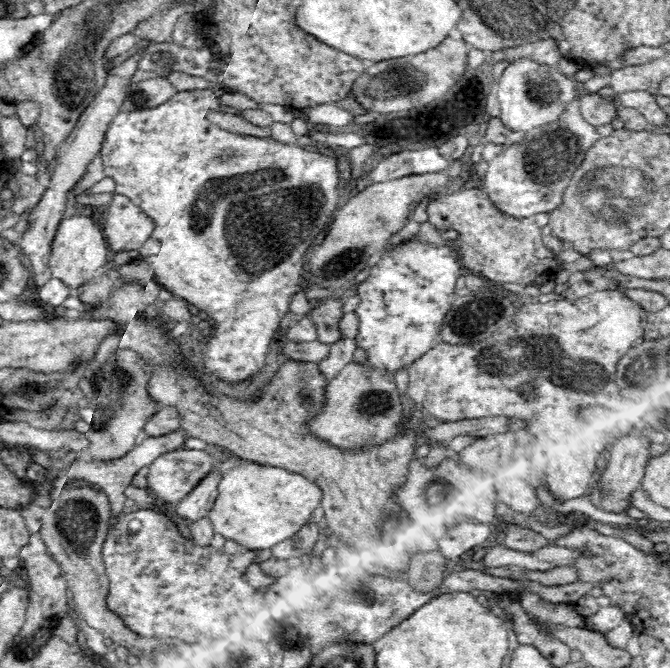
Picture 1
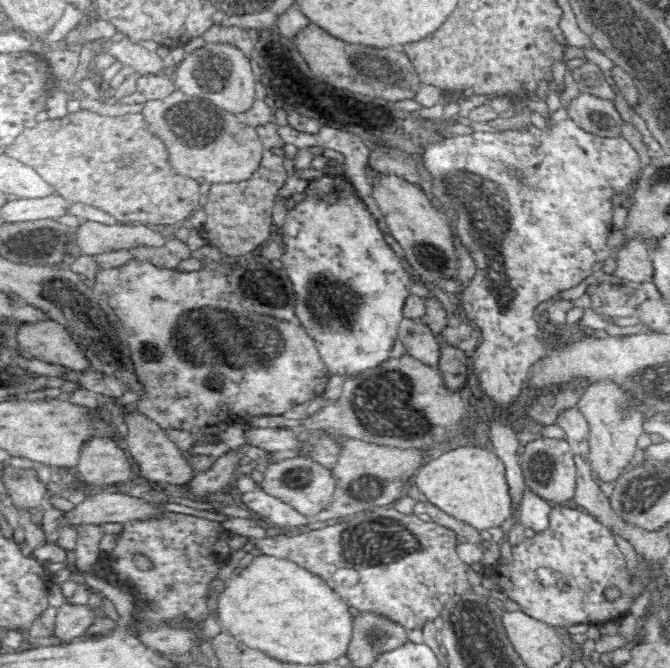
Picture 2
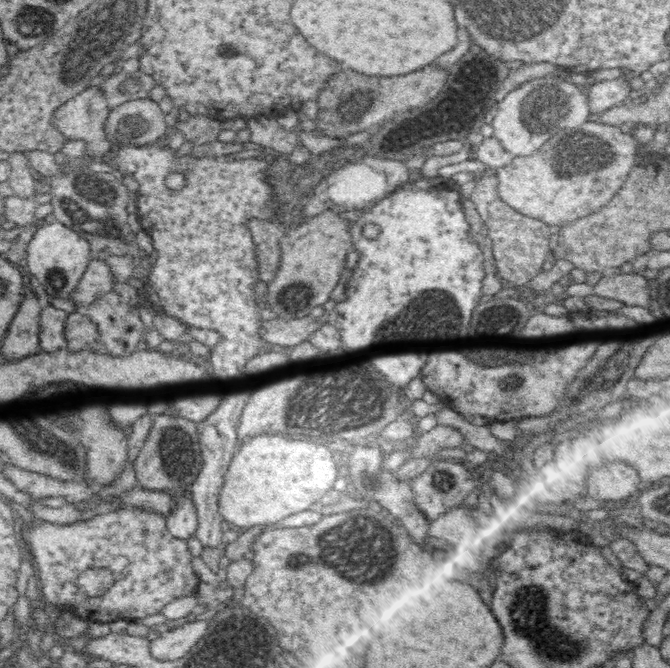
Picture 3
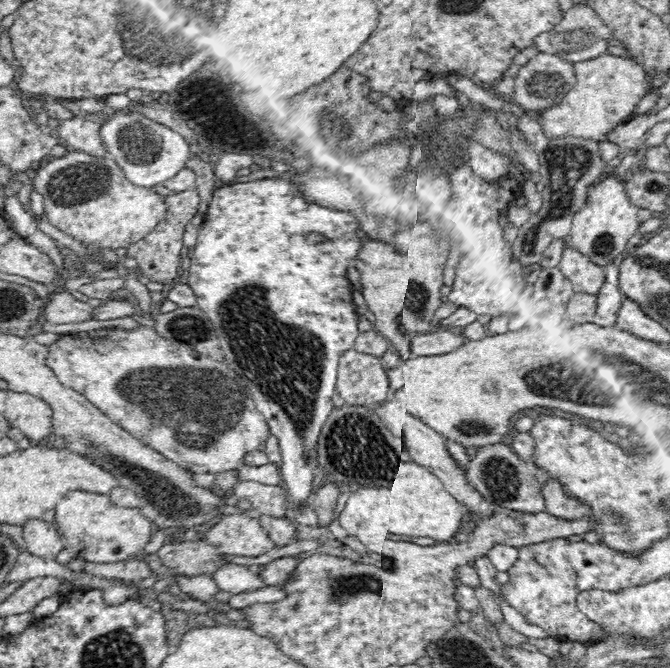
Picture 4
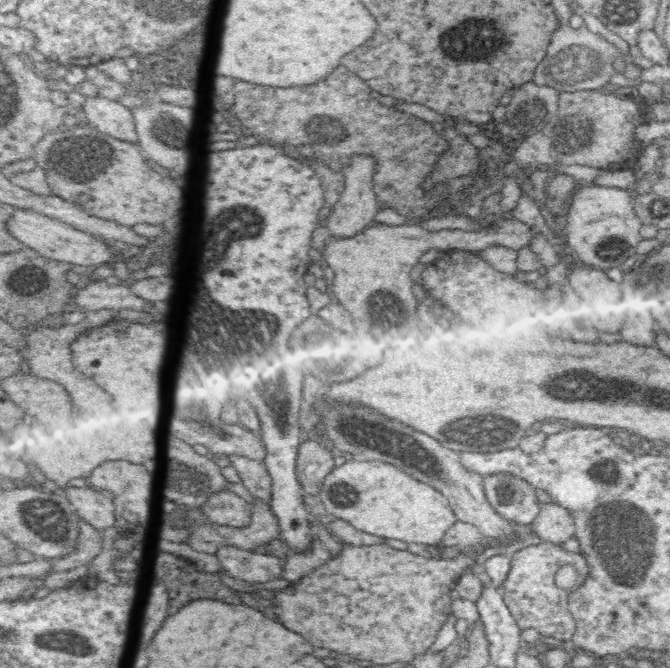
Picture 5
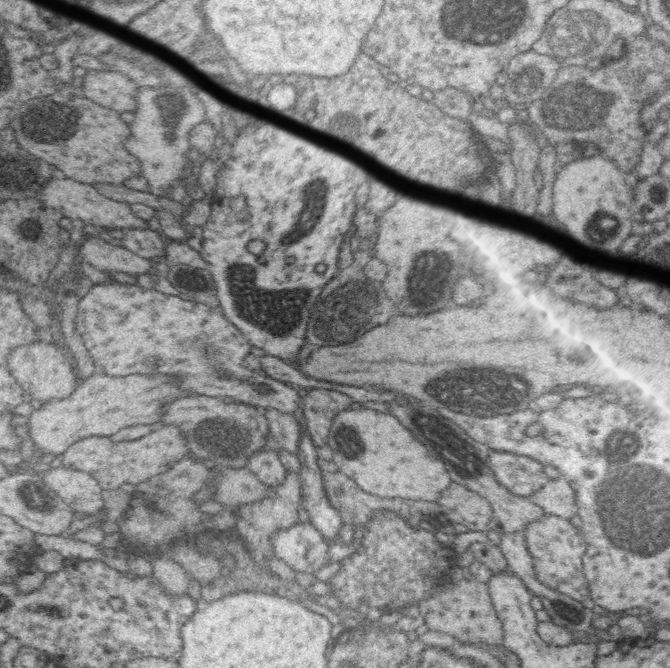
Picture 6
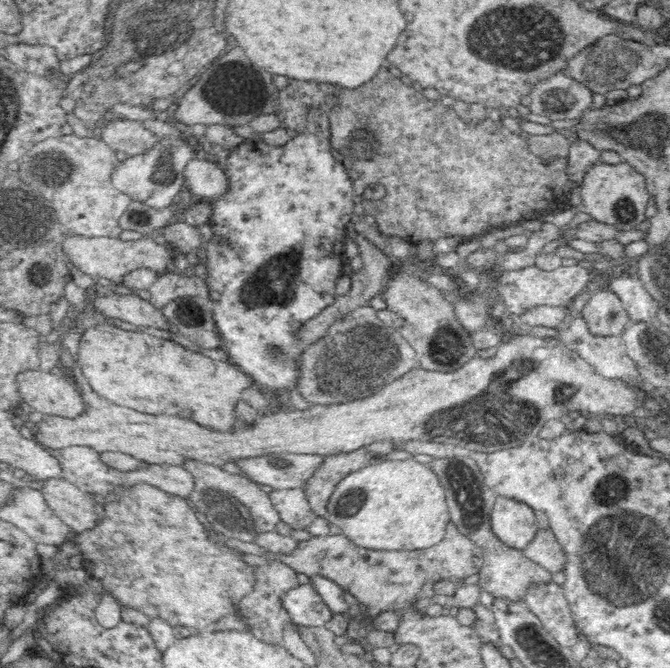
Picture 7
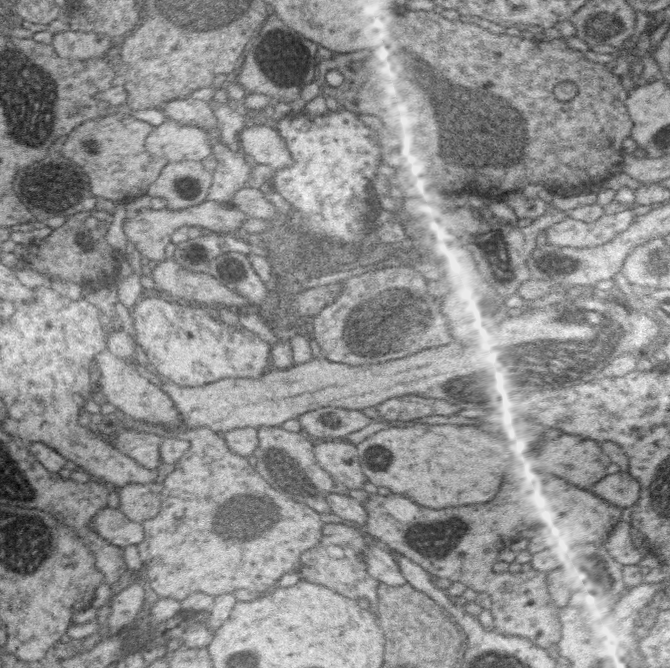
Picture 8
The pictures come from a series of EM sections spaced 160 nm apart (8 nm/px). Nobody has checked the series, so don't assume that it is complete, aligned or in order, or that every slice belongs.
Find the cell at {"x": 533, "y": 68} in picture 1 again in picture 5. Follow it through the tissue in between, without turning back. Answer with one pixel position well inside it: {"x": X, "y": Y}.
{"x": 175, "y": 137}

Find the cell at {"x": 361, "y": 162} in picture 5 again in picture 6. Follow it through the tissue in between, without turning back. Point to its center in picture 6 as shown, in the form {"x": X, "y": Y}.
{"x": 381, "y": 197}

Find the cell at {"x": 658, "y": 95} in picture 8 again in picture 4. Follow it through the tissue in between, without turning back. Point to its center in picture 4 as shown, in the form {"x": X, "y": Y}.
{"x": 604, "y": 225}

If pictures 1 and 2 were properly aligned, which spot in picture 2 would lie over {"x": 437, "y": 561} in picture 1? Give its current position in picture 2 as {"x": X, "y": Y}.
{"x": 284, "y": 522}

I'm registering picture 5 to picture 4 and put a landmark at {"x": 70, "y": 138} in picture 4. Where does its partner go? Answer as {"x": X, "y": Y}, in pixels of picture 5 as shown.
{"x": 78, "y": 107}

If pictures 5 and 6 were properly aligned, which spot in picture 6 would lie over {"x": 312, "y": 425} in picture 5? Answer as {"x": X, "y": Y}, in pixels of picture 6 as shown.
{"x": 321, "y": 377}

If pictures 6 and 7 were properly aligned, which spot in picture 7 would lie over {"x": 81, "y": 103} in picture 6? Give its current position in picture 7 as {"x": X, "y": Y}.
{"x": 87, "y": 141}

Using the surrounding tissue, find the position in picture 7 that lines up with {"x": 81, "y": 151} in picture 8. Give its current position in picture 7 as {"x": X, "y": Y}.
{"x": 44, "y": 178}

